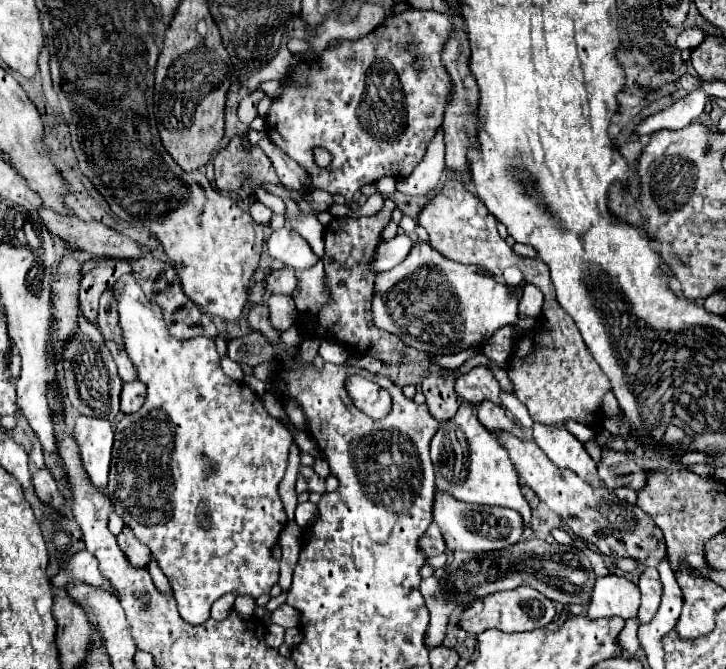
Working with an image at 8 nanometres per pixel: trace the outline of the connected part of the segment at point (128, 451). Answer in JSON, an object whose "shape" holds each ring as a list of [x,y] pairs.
{"shape":[[[122,275],[112,285],[112,289],[116,289],[116,299],[120,301],[118,313],[120,313],[120,327],[124,331],[124,345],[126,345],[128,357],[132,359],[132,363],[138,369],[138,379],[140,381],[124,383],[124,389],[122,389],[120,411],[122,413],[130,413],[130,415],[124,415],[118,421],[118,425],[116,425],[112,465],[110,465],[110,479],[108,479],[108,497],[112,501],[114,511],[132,529],[136,539],[150,547],[156,563],[160,565],[160,569],[164,571],[164,575],[168,577],[168,581],[170,581],[170,585],[174,589],[178,611],[184,617],[184,621],[188,621],[192,625],[200,625],[200,623],[204,623],[210,617],[212,603],[216,599],[220,599],[222,595],[234,591],[236,595],[250,595],[250,597],[256,599],[262,593],[270,593],[272,585],[278,583],[278,561],[272,557],[272,549],[278,543],[280,529],[284,529],[284,525],[288,523],[284,505],[282,505],[280,495],[278,495],[278,485],[280,485],[280,481],[284,477],[284,471],[286,471],[288,447],[292,443],[292,433],[286,429],[286,425],[282,425],[278,419],[274,419],[264,409],[264,405],[260,401],[260,397],[266,392],[266,384],[264,382],[249,375],[244,376],[244,383],[242,381],[232,381],[230,377],[226,377],[222,367],[220,367],[220,355],[216,351],[216,345],[214,345],[214,341],[208,341],[206,337],[196,337],[196,339],[188,339],[188,341],[174,339],[168,333],[168,329],[164,329],[160,307],[152,305],[148,301],[148,297],[142,293],[140,285],[134,281],[132,275]]]}

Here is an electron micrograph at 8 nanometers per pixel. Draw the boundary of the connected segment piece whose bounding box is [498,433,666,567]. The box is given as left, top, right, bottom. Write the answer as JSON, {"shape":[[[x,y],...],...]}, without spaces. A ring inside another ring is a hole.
{"shape":[[[500,433],[498,439],[508,451],[520,475],[520,481],[528,485],[552,511],[556,511],[566,521],[566,525],[574,535],[594,543],[604,555],[612,559],[634,557],[640,561],[642,567],[658,567],[658,563],[666,555],[666,545],[660,527],[654,525],[648,513],[644,513],[638,505],[620,501],[606,487],[592,487],[586,481],[580,481],[576,473],[556,469],[556,465],[548,461],[548,455],[532,439],[522,441],[510,433]]]}

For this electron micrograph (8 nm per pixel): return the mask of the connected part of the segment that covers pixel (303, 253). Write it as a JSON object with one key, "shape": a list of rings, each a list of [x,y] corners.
{"shape":[[[290,227],[276,229],[268,235],[268,253],[292,269],[306,269],[316,263],[316,255],[312,253],[308,241]]]}

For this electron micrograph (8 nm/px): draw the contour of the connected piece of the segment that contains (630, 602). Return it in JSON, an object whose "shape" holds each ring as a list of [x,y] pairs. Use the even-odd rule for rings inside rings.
{"shape":[[[598,577],[588,603],[588,617],[624,617],[634,619],[640,607],[640,589],[626,577]]]}

